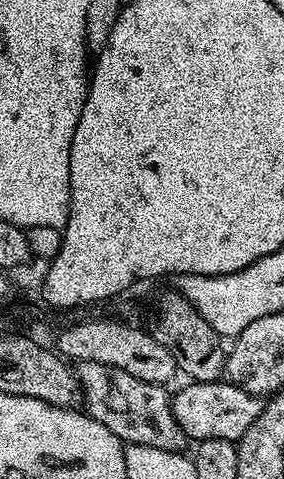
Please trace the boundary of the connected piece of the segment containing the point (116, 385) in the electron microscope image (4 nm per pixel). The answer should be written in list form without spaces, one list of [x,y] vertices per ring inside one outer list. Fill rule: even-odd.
[[[91,361],[77,362],[76,376],[85,412],[92,419],[104,423],[104,427],[108,427],[108,431],[126,445],[160,447],[160,451],[173,453],[181,453],[187,448],[188,439],[180,423],[176,423],[176,415],[170,406],[172,393],[166,385],[148,383],[144,379],[136,379],[136,375],[128,375],[128,371],[120,371],[120,367]]]

